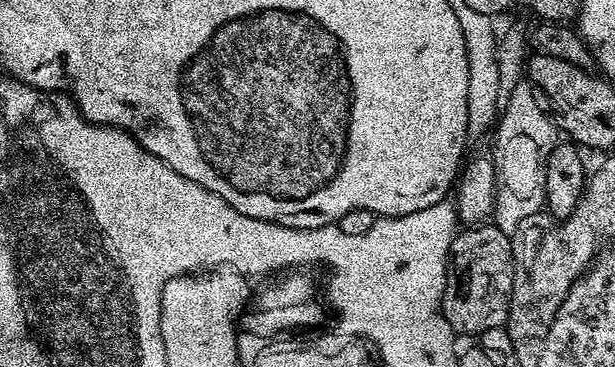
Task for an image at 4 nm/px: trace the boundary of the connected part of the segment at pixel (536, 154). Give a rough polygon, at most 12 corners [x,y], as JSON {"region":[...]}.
{"region":[[529,85],[501,107],[492,222],[509,235],[546,204],[556,126]]}

